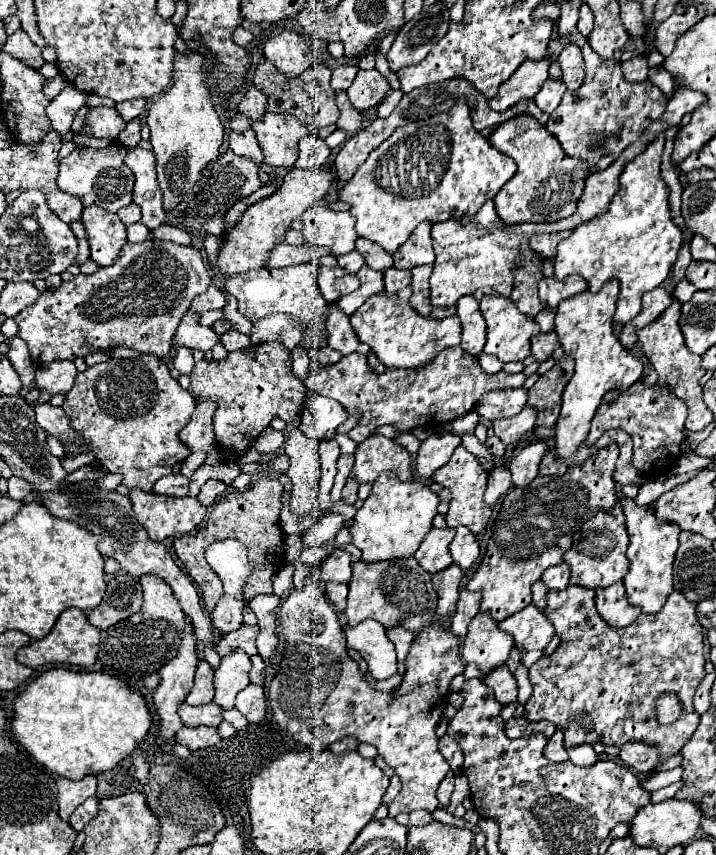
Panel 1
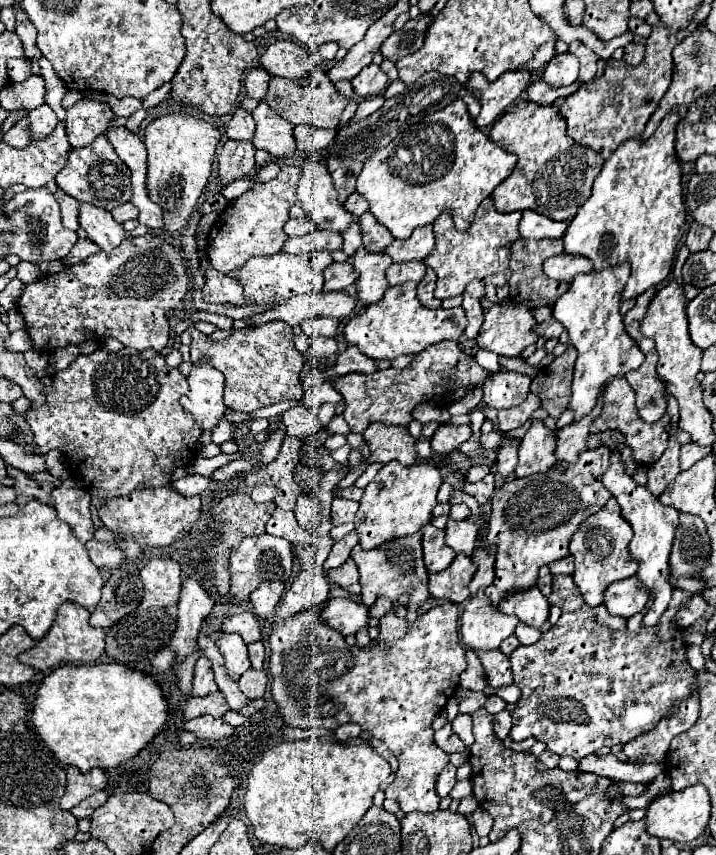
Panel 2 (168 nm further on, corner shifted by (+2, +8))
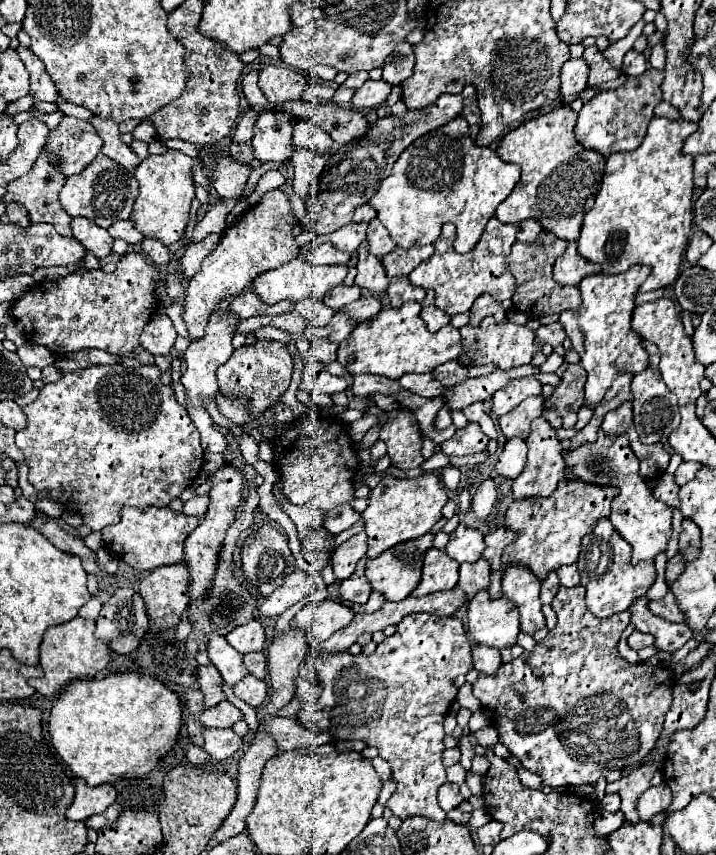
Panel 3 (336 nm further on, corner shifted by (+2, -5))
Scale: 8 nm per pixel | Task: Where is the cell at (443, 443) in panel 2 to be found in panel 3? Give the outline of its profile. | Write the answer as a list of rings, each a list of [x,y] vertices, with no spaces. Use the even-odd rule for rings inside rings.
[[[468,421],[466,427],[456,429],[456,435],[442,443],[442,453],[446,455],[474,455],[482,453],[488,445],[488,437],[482,433],[478,423]]]

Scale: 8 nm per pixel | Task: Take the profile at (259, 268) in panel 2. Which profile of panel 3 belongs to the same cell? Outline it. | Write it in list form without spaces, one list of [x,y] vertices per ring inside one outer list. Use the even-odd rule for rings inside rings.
[[[296,257],[290,263],[274,269],[274,271],[260,273],[252,281],[252,287],[258,293],[258,297],[266,303],[274,303],[274,301],[282,301],[282,299],[302,301],[306,297],[324,297],[326,291],[340,285],[346,275],[348,275],[346,265],[310,265],[310,261],[302,261],[302,257]]]

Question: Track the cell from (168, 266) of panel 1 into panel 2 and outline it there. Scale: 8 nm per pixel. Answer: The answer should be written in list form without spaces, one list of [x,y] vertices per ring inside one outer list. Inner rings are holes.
[[[144,234],[136,238],[124,238],[118,248],[114,248],[112,254],[98,252],[88,256],[86,260],[66,268],[58,274],[42,276],[42,280],[32,282],[26,286],[18,310],[24,316],[26,332],[32,338],[34,350],[46,352],[56,348],[66,348],[70,344],[80,344],[84,340],[104,340],[104,338],[116,338],[126,348],[134,350],[146,350],[154,348],[156,352],[162,352],[162,348],[170,340],[172,332],[172,312],[180,306],[182,296],[192,284],[190,264],[182,256],[178,248],[168,244],[164,238],[156,234]]]

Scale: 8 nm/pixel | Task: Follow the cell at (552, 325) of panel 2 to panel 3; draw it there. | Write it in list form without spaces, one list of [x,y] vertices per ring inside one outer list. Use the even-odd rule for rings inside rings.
[[[560,323],[542,325],[542,327],[536,331],[536,341],[538,341],[540,345],[550,343],[552,347],[558,347],[558,345],[562,345],[564,339],[566,339],[566,333],[564,333],[564,329],[562,329]]]

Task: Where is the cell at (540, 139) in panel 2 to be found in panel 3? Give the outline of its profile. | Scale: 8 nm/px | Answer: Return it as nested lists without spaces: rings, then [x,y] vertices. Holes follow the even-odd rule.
[[[556,107],[538,119],[522,123],[500,141],[496,153],[522,169],[518,185],[496,209],[500,221],[518,225],[524,219],[534,217],[544,231],[554,233],[564,241],[576,241],[580,237],[582,219],[594,205],[606,159],[598,151],[588,151],[576,141],[576,117],[578,115],[570,107]]]

